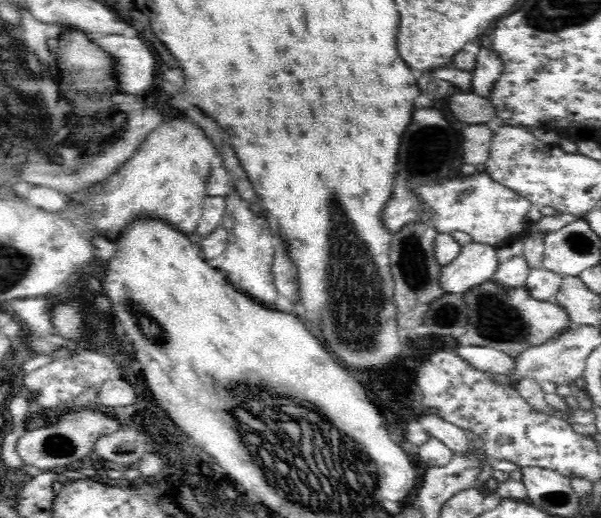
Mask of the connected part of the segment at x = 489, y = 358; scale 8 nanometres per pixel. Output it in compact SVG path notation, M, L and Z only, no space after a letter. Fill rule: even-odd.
M467 345L460 346L458 352L471 366L490 373L511 373L515 369L515 358L495 348Z

